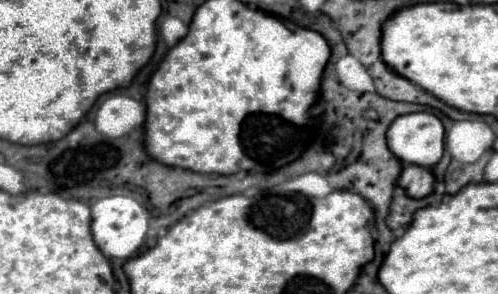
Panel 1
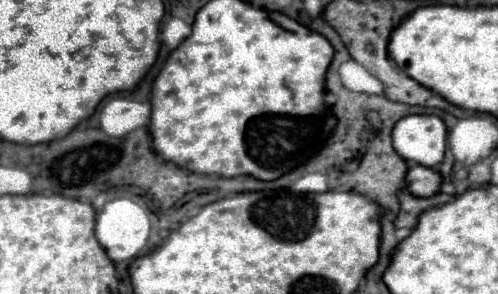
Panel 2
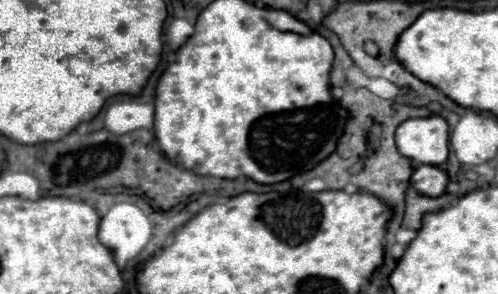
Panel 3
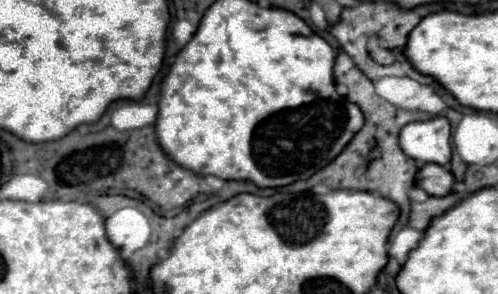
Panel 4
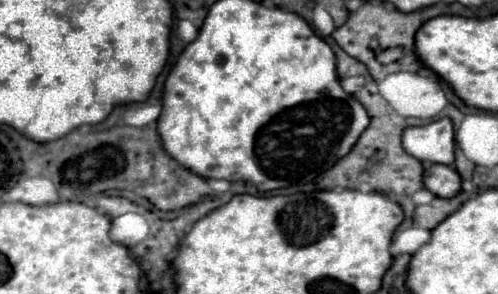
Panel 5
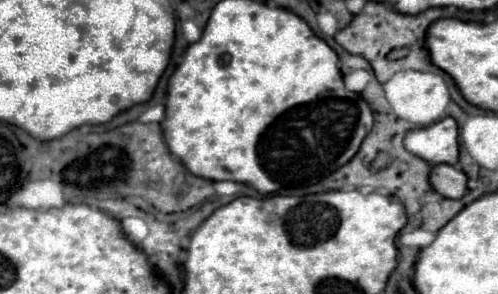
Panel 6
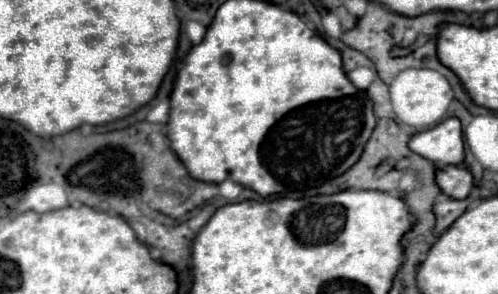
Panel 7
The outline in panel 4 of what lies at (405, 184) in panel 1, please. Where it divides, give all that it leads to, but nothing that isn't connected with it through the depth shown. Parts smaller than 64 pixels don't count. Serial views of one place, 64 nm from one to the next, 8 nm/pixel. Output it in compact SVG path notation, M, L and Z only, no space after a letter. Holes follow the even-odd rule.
M424 164L416 176L416 184L430 196L446 196L454 188L454 176L440 164Z

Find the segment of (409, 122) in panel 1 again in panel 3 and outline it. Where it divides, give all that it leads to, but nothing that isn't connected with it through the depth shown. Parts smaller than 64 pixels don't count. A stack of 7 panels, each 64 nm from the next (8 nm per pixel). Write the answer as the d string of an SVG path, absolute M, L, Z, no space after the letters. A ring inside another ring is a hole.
M442 116L412 118L396 130L398 152L416 164L442 166L448 160L448 122Z

